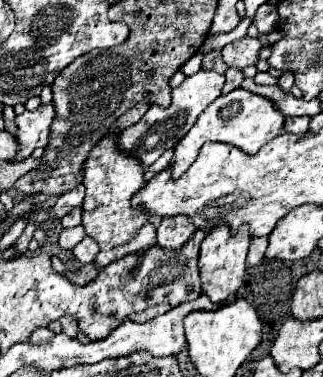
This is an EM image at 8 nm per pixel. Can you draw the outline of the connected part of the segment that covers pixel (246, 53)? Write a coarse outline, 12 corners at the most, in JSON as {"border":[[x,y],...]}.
{"border":[[243,37],[223,47],[229,67],[245,69],[259,61],[259,39]]}

